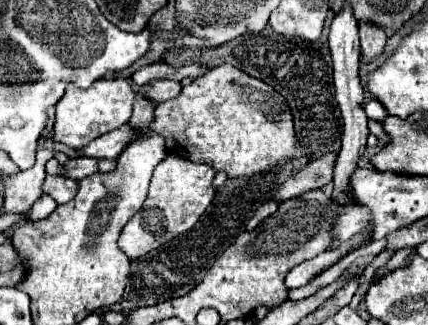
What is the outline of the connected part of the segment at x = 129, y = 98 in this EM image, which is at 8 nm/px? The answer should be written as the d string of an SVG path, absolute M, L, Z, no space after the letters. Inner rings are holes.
M98 79L88 89L76 89L74 83L66 87L64 97L56 105L54 141L60 141L72 149L84 147L92 139L122 127L132 115L134 89L126 79Z

